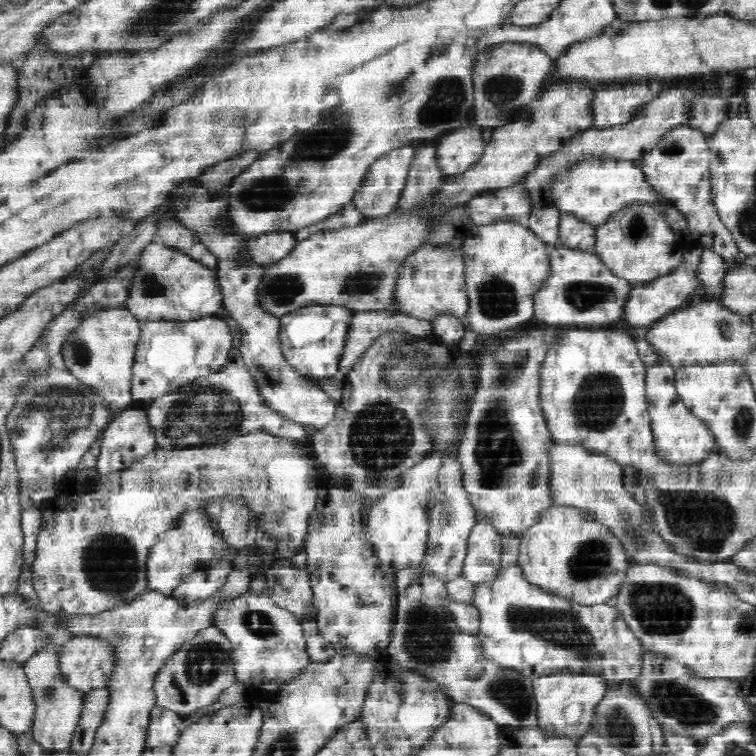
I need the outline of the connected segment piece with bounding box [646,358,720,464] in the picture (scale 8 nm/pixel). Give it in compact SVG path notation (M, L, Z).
M659 358L656 365L647 368L646 399L650 419L652 419L652 430L656 438L656 449L660 451L660 457L670 462L698 463L708 454L720 449L708 423L696 417L696 414L692 413L680 399L676 389L675 371L663 358Z

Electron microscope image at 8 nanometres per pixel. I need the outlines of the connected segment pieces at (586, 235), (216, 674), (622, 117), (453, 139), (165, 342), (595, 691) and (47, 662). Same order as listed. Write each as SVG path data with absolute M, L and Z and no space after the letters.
M561 212L557 245L583 251L595 250L597 225L570 212Z
M216 624L204 628L167 658L152 678L156 704L182 715L201 708L208 709L228 686L236 682L235 667L233 646L224 631Z
M655 76L615 81L599 87L593 100L594 128L624 124L638 116L643 106L663 91L666 82Z
M473 125L455 129L444 135L438 148L432 148L444 174L449 177L462 174L480 160L486 148L481 131L482 128Z
M216 315L188 320L142 321L132 366L131 397L134 401L156 400L198 378L215 373L228 360L232 338L226 321Z
M556 671L534 679L534 696L537 700L539 728L548 735L579 738L586 734L592 722L594 706L600 702L608 688L608 682L599 674Z
M48 637L40 638L40 641L42 641L40 648L34 650L34 654L22 664L37 706L30 735L44 748L58 752L71 746L83 713L87 691L70 686L63 675L63 670L60 668L61 646L56 645Z

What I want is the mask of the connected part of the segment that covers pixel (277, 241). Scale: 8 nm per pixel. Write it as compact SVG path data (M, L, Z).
M272 231L255 236L251 255L256 262L271 264L282 260L297 243L294 231Z

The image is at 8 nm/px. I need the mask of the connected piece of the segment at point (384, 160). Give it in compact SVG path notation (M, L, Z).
M406 143L406 146L400 146L396 150L388 150L384 156L380 156L376 162L372 163L367 174L368 180L364 182L364 186L358 190L358 194L353 200L355 207L366 215L368 219L375 219L394 213L396 200L398 200L400 192L404 190L409 169L413 164L413 158L418 154L416 150L419 150L419 148L412 146L412 143Z

